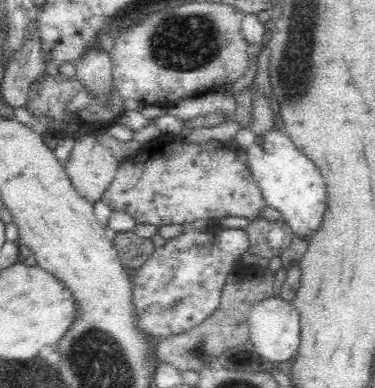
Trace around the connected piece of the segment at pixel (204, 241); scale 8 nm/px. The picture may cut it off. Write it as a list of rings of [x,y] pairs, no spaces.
[[[217,222],[204,230],[188,225],[179,237],[169,239],[157,247],[151,259],[147,259],[139,269],[132,271],[132,299],[139,329],[144,330],[152,339],[171,337],[203,323],[219,308],[226,278],[233,269],[239,267],[240,257],[248,251],[248,247],[249,237],[245,230],[224,229]]]

